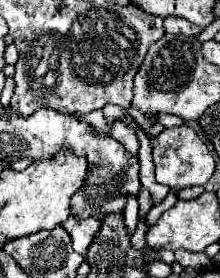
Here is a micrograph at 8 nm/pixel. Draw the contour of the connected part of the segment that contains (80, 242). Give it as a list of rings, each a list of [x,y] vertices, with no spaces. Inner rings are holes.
[[[69,217],[65,223],[63,223],[65,231],[71,235],[71,243],[73,243],[73,249],[79,253],[79,255],[87,255],[87,249],[89,245],[93,243],[93,239],[97,237],[99,229],[101,229],[101,221],[99,219],[77,219],[77,217]]]

